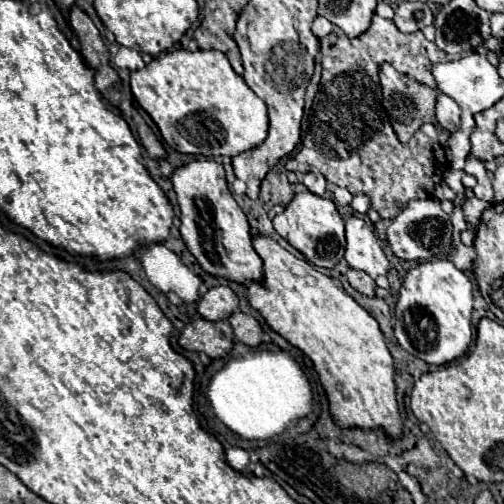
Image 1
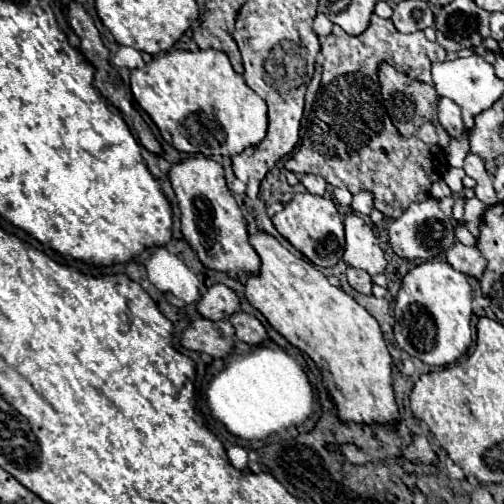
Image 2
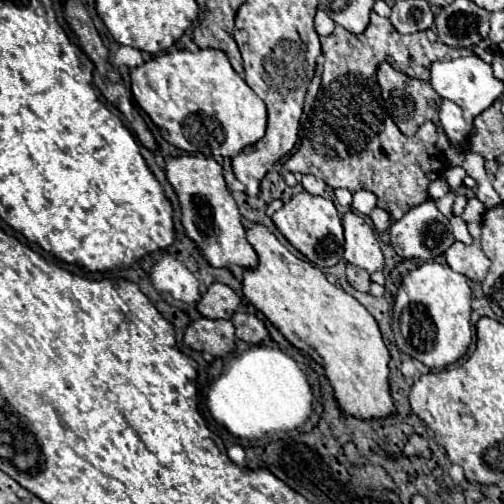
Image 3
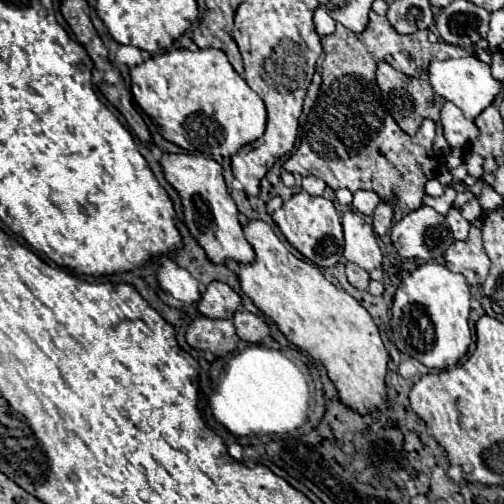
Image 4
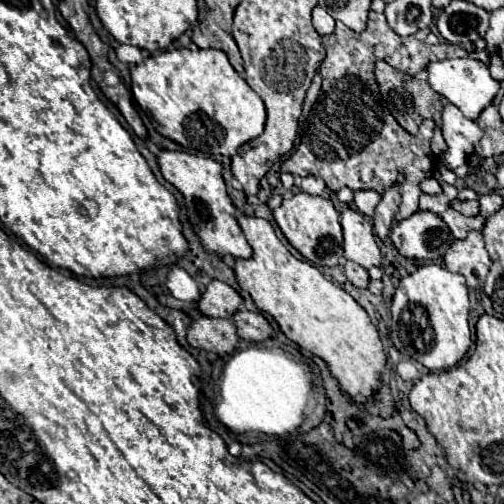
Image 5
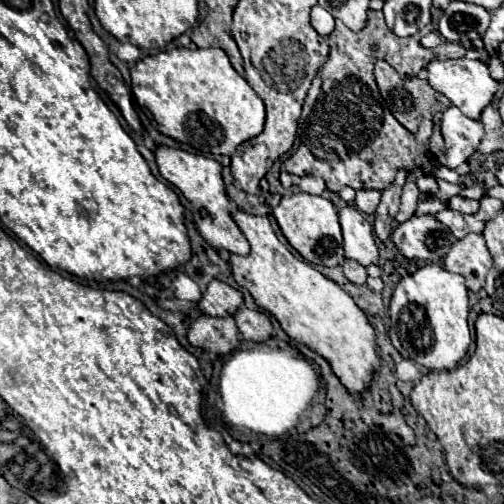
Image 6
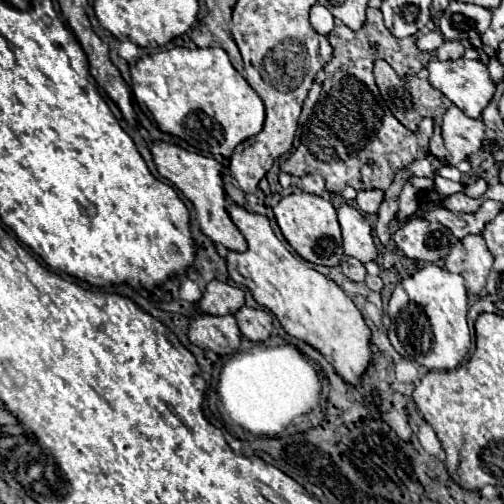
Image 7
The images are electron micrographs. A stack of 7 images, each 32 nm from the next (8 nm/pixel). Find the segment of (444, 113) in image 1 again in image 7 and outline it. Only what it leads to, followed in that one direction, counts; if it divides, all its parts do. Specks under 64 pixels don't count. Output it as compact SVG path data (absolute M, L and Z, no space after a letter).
M452 106L446 110L442 120L442 138L450 152L446 164L458 166L470 154L480 150L484 142L484 124L482 120L468 118L460 108Z

